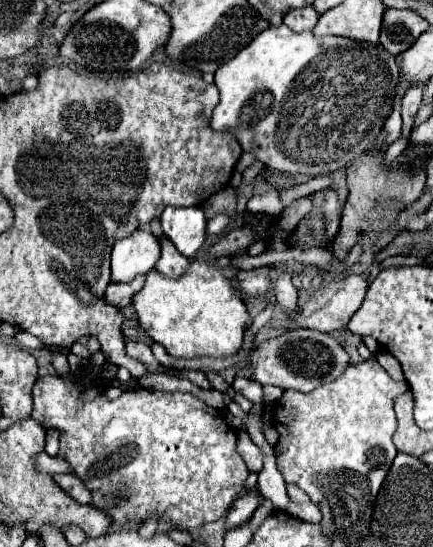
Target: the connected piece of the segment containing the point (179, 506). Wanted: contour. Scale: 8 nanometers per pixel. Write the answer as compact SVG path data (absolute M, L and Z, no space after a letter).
M43 375L37 379L35 387L33 387L33 411L31 411L31 417L41 423L43 427L55 427L55 429L61 429L61 447L59 447L59 453L57 457L65 459L71 467L73 473L77 473L77 477L83 481L83 485L91 491L91 503L93 507L97 507L99 511L105 511L113 523L117 525L123 525L123 523L139 523L139 521L145 521L147 517L159 517L161 521L167 521L179 529L197 529L205 523L211 523L211 521L217 521L219 517L223 517L223 513L229 509L229 505L233 503L235 495L239 491L243 491L243 485L245 485L245 479L249 475L247 471L247 465L243 463L243 459L237 455L237 449L235 449L235 429L231 429L227 425L227 421L221 417L221 413L209 405L205 405L199 397L195 397L193 393L167 393L167 391L151 391L151 389L137 389L137 391L125 391L121 397L117 399L107 399L105 395L99 395L95 397L89 405L81 405L79 403L79 397L81 397L81 391L85 387L89 387L89 379L87 375L83 375L85 381L83 385L77 385L75 389L69 389L61 377L55 377L55 375Z

